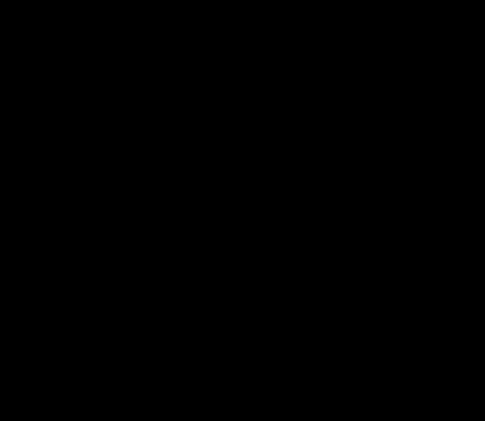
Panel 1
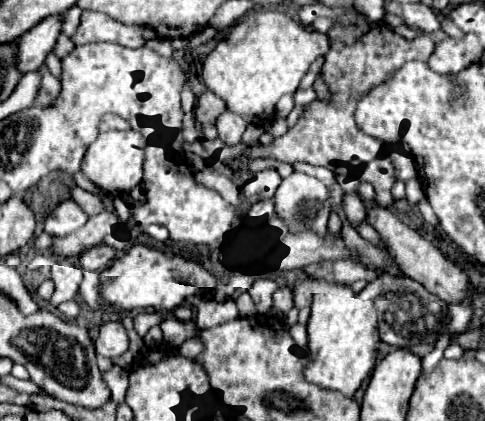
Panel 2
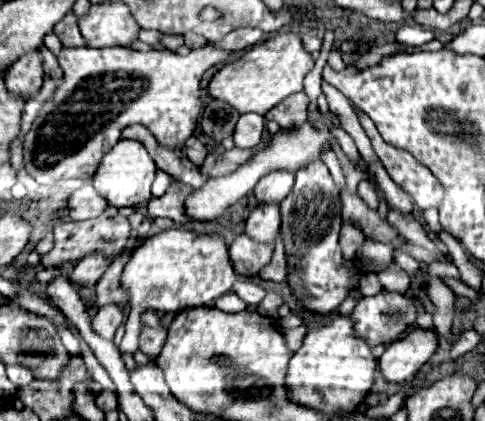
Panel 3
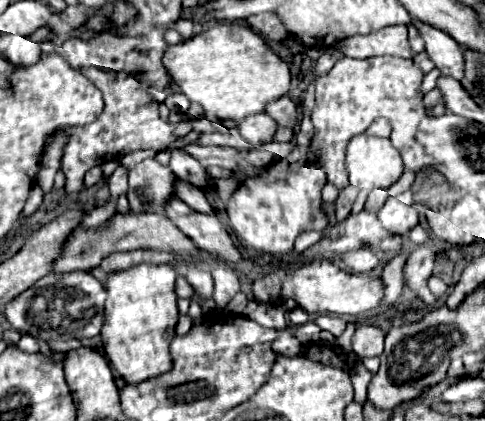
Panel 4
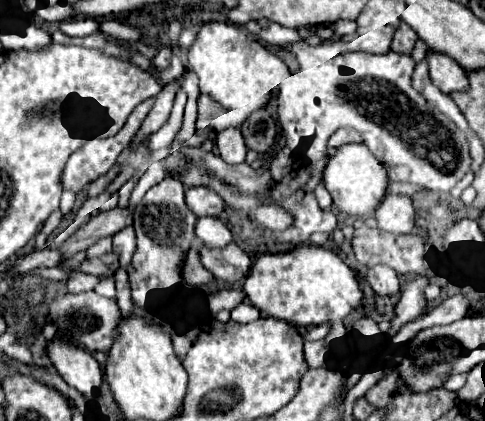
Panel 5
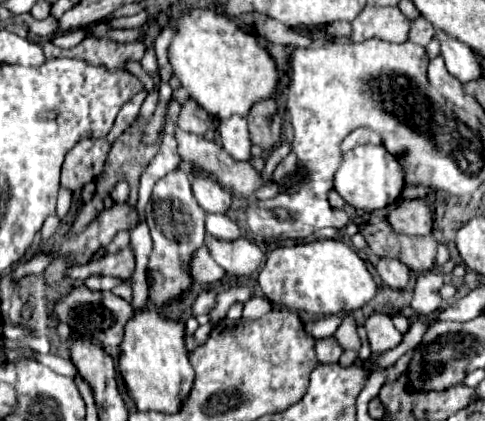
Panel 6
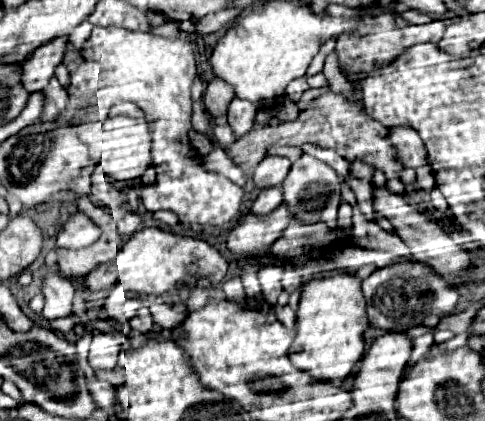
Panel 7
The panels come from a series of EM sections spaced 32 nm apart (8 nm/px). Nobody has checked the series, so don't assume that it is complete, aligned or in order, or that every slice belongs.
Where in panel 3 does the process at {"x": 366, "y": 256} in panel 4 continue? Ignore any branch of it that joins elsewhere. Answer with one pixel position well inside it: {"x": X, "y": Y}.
{"x": 90, "y": 269}

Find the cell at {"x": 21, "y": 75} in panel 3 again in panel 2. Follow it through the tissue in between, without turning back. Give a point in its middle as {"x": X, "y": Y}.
{"x": 40, "y": 41}

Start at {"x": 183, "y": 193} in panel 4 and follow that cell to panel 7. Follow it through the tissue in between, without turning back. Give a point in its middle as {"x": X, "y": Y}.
{"x": 271, "y": 199}

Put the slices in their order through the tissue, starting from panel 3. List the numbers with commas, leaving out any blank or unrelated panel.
3, 5, 6, 7, 2, 4

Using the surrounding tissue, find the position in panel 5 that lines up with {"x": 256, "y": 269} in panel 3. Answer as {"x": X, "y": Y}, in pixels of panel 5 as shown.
{"x": 220, "y": 275}

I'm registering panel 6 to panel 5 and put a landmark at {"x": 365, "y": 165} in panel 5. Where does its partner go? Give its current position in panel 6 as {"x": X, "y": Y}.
{"x": 382, "y": 168}

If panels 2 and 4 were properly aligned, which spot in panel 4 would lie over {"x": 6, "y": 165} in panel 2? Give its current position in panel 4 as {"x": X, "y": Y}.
{"x": 479, "y": 165}

